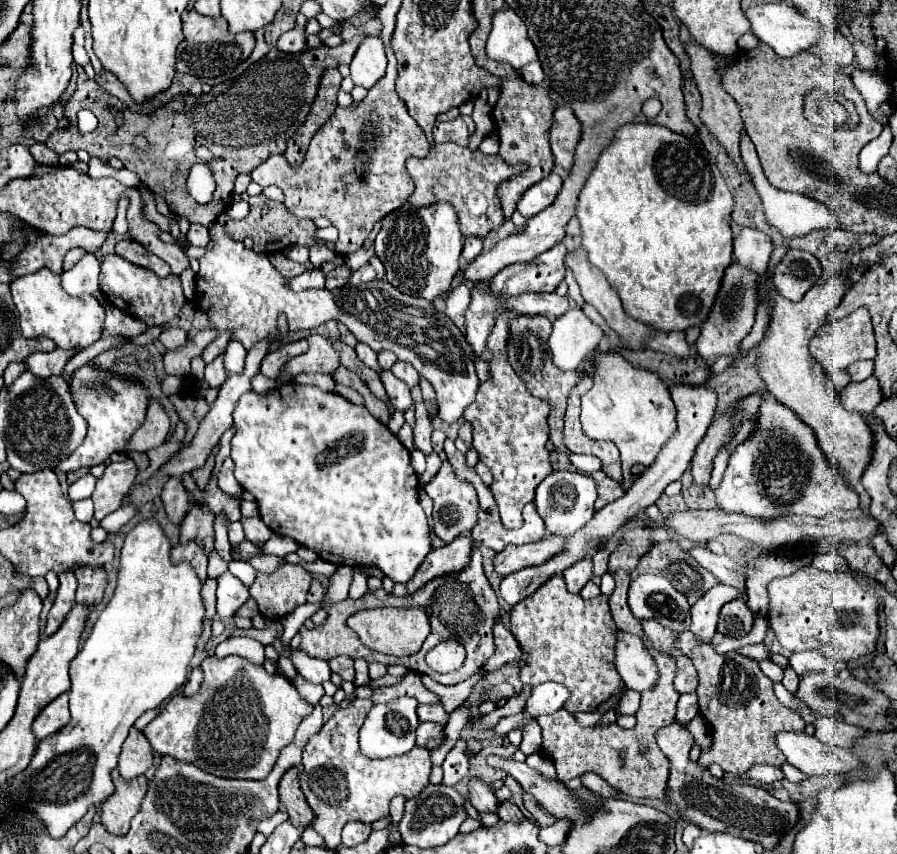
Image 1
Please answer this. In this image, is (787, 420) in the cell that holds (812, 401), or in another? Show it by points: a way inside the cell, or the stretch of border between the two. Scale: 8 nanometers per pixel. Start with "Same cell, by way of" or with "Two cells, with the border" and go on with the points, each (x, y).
Two cells, with the border (768, 396), (774, 397), (778, 402), (782, 402), (784, 406), (790, 407), (807, 425), (812, 427), (819, 445), (828, 458)

